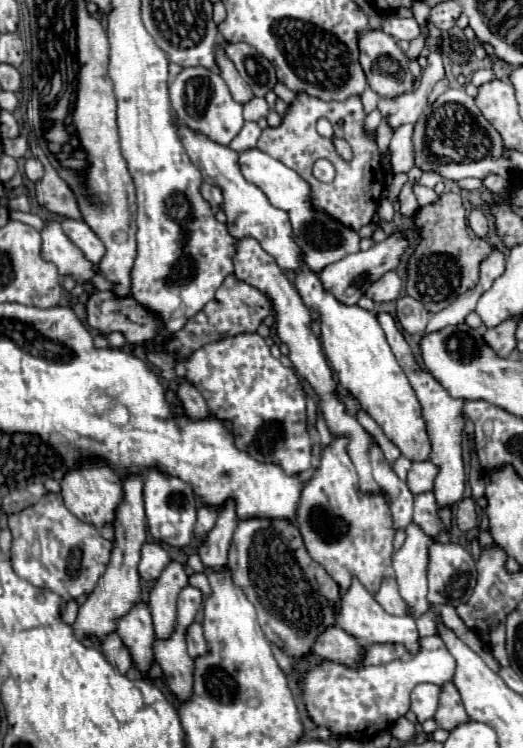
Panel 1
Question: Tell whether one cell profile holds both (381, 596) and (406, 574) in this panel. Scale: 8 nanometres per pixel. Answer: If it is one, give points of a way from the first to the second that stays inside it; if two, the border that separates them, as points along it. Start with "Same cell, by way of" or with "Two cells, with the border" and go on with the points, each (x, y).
Two cells, with the border (392, 575), (396, 577), (399, 592), (402, 594), (403, 600), (405, 600), (405, 602), (407, 602), (407, 604), (410, 606), (412, 615)

